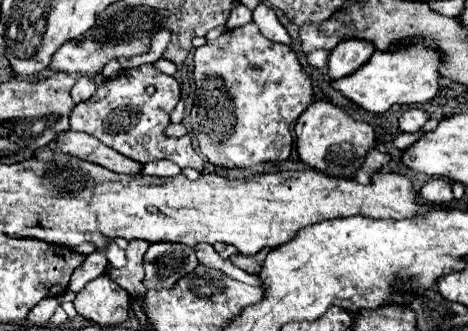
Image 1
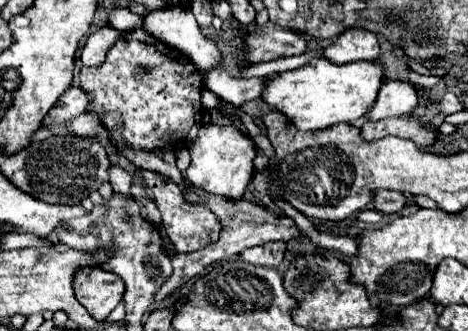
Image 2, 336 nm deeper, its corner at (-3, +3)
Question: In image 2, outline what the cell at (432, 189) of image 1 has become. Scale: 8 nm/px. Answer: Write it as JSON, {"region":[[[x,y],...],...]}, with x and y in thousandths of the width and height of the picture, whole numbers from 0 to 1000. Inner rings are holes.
{"region":[[[808,577],[799,583],[799,619],[816,644],[850,644],[868,625],[868,589],[850,577]]]}

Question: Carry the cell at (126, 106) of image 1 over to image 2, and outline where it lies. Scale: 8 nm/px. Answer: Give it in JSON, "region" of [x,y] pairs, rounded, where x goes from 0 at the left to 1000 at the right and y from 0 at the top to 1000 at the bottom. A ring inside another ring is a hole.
{"region":[[[308,88],[269,94],[256,106],[248,136],[231,154],[226,184],[209,202],[175,202],[171,215],[171,263],[197,293],[188,311],[188,329],[158,353],[150,366],[145,402],[158,414],[192,414],[192,420],[231,420],[231,390],[218,372],[218,347],[231,335],[252,335],[265,353],[265,396],[261,396],[261,432],[274,450],[286,456],[385,456],[402,450],[419,414],[423,390],[432,384],[432,311],[427,311],[427,275],[432,275],[432,227],[423,208],[402,184],[397,166],[389,166],[380,148],[359,148],[321,112]]]}

